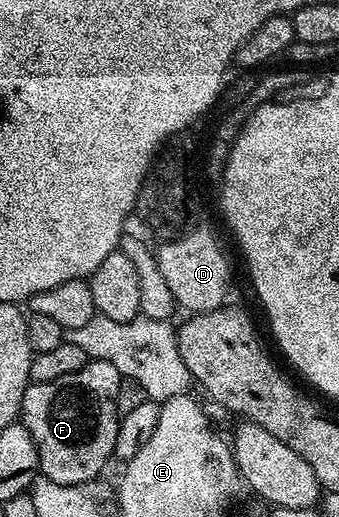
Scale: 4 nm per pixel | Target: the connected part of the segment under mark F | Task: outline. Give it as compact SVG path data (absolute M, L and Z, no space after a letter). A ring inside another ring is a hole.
M89 359L82 370L74 374L62 374L62 378L54 378L54 382L45 384L29 383L22 398L19 419L24 429L34 438L34 446L38 450L39 475L50 478L50 482L63 484L91 484L96 476L112 460L115 440L118 438L122 412L116 409L116 399L120 396L120 371L109 360Z

